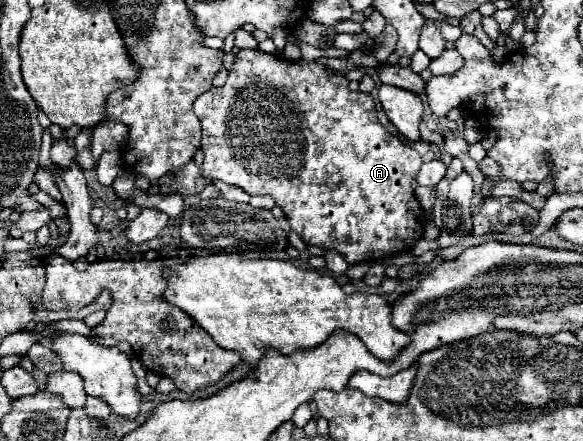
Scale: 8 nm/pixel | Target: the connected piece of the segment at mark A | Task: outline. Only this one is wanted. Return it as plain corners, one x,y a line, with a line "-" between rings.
240,50
236,54
234,66
228,72
228,80
222,88
210,88
208,92
204,92
196,102
194,102
194,114
198,116
200,124
202,124
202,150
204,150
204,166
202,166
202,174
210,180
222,180
226,184
234,184
238,188
242,188
244,192
252,194
252,196
272,196
274,202
282,208
282,212
286,214
292,230
306,242
306,244
314,244
320,246
324,250
338,250
348,264
360,264
360,262
374,262
374,260
382,260
386,256
396,256
402,252
412,250
412,246
422,238
424,232
424,224
426,224
426,216
424,210
420,208
420,202
414,196
412,190
412,180
418,174
422,160
420,154
404,144
400,138
388,134
382,124
376,118
376,110
374,110
374,100
370,94
366,92
352,92
348,88
348,80
344,78
344,74
336,72
332,76
328,76
326,72
328,68
324,64
318,62
288,62
282,56
276,54
264,54
260,50

